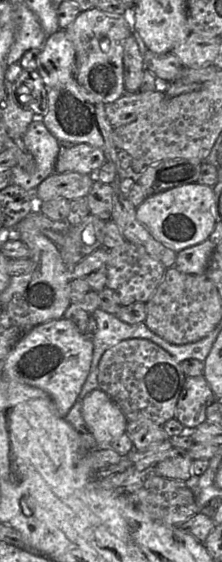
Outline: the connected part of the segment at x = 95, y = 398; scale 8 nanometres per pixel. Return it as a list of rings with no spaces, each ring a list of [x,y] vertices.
[[[100,388],[82,400],[82,416],[99,447],[109,445],[126,432],[127,418],[119,406]]]

